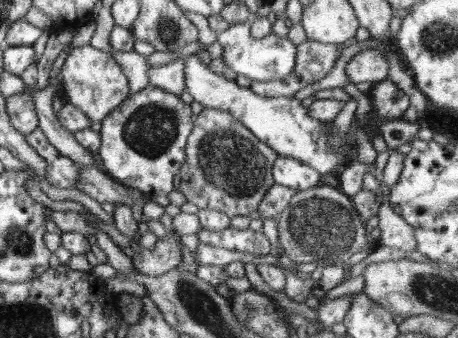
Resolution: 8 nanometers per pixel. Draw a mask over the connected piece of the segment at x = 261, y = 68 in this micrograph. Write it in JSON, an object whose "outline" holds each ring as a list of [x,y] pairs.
{"outline":[[[251,20],[231,24],[228,29],[217,35],[223,47],[222,59],[237,75],[246,76],[251,81],[284,80],[294,73],[296,67],[296,45],[288,38],[271,33],[266,37],[254,38],[250,35]]]}

